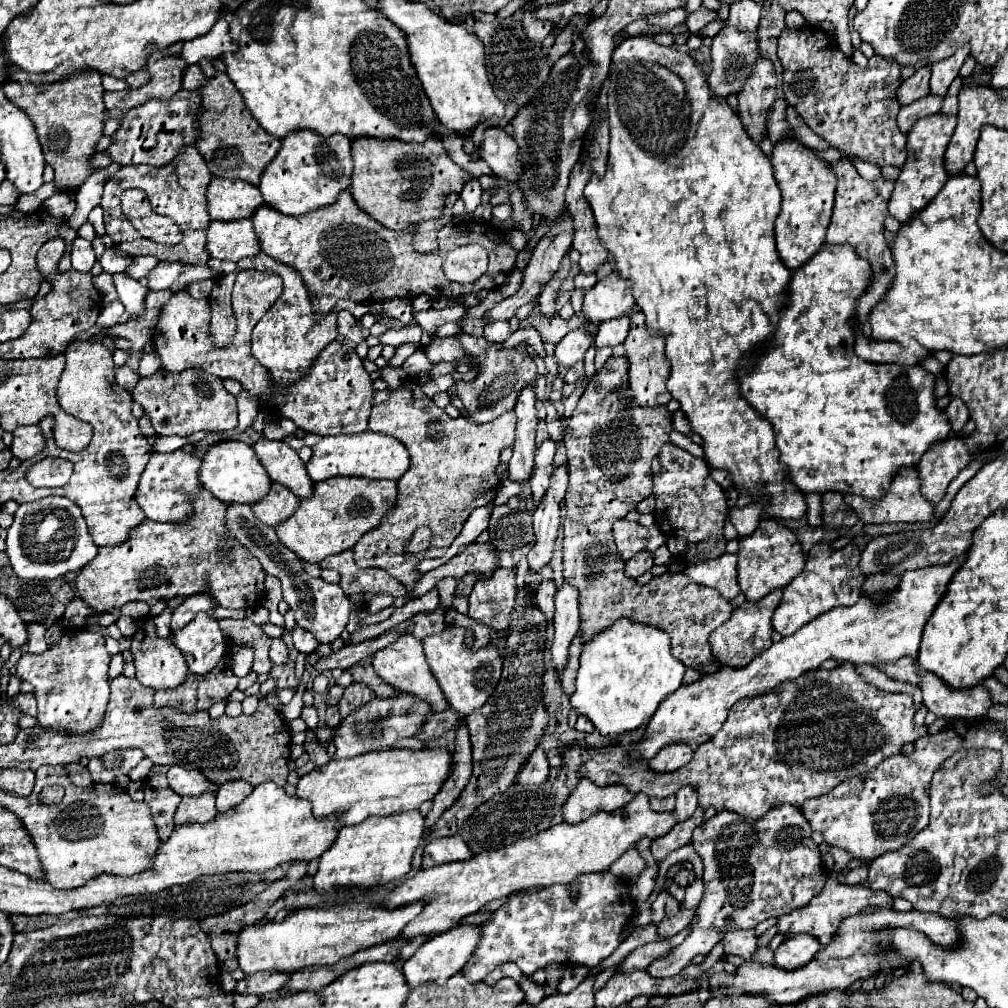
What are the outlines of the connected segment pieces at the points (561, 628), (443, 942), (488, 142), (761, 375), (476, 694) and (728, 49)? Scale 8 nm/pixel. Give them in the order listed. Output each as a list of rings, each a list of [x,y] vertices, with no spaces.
[[[563,583],[563,587],[555,595],[553,625],[555,625],[555,639],[551,645],[553,667],[561,675],[561,669],[567,663],[569,643],[579,629],[579,591],[569,583]]]
[[[459,925],[453,927],[445,933],[439,933],[435,937],[431,937],[429,941],[425,941],[413,957],[409,957],[403,963],[403,975],[407,981],[407,987],[413,989],[421,983],[425,985],[443,985],[453,973],[461,971],[461,967],[467,963],[469,955],[473,953],[473,947],[477,947],[477,939],[479,939],[479,927],[475,925]]]
[[[487,127],[485,137],[479,147],[479,155],[493,169],[495,175],[505,177],[507,181],[517,181],[521,173],[519,149],[513,137],[503,127]]]
[[[823,243],[817,255],[791,275],[775,339],[737,361],[741,397],[771,423],[781,455],[779,461],[803,493],[839,491],[879,499],[889,489],[899,467],[917,465],[929,445],[947,439],[951,433],[945,413],[935,407],[935,377],[929,371],[919,365],[877,365],[853,353],[857,335],[853,311],[857,295],[865,291],[865,283],[869,283],[869,265],[849,243]]]
[[[447,625],[443,633],[427,635],[425,639],[421,639],[421,643],[431,673],[441,685],[441,691],[451,709],[467,717],[473,709],[481,707],[489,699],[489,695],[497,685],[497,679],[501,677],[501,655],[497,647],[487,645],[477,651],[473,651],[473,647],[465,647],[465,629],[457,625]]]
[[[717,33],[711,45],[711,75],[709,75],[709,87],[717,93],[717,97],[727,97],[729,93],[739,93],[745,81],[745,75],[749,75],[753,59],[757,59],[759,43],[755,37],[747,37],[741,33]]]

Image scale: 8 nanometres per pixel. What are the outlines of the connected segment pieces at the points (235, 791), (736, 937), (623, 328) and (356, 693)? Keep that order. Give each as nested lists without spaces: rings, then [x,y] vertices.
[[[231,781],[217,787],[217,811],[233,809],[237,803],[241,803],[251,791],[251,785],[247,781]]]
[[[729,929],[721,939],[725,955],[735,953],[743,959],[749,959],[753,951],[757,949],[757,935],[755,931],[741,931],[741,929]]]
[[[637,305],[633,309],[629,309],[629,313],[625,313],[625,317],[621,319],[613,319],[609,323],[603,323],[599,327],[599,333],[595,337],[595,347],[597,349],[603,349],[603,347],[615,347],[617,343],[623,343],[625,341],[625,335],[629,331],[629,315],[633,311],[639,311]]]
[[[351,683],[349,687],[345,687],[345,693],[343,693],[341,701],[339,701],[341,717],[343,715],[349,715],[349,711],[353,707],[359,707],[361,703],[367,703],[373,697],[375,697],[375,693],[365,683]]]

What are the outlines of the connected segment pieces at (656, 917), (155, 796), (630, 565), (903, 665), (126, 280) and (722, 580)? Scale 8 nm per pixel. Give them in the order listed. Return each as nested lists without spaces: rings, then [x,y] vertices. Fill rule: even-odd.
[[[663,889],[659,895],[657,895],[657,899],[653,901],[653,925],[659,925],[661,921],[663,921],[663,917],[665,917],[665,901],[667,901],[667,897],[669,897],[669,891],[667,889]]]
[[[157,773],[155,777],[149,777],[145,781],[145,803],[151,809],[151,817],[155,821],[159,839],[167,839],[175,827],[173,815],[181,801],[181,797],[173,791],[169,791],[169,785],[165,783],[165,775]]]
[[[639,551],[637,555],[633,555],[627,563],[625,563],[625,575],[627,577],[639,577],[645,571],[649,571],[653,567],[653,553],[651,551]]]
[[[899,659],[897,663],[893,663],[889,667],[879,667],[879,669],[883,673],[887,673],[887,677],[891,677],[891,679],[907,681],[907,683],[913,683],[913,685],[919,683],[919,677],[917,677],[915,667],[913,667],[913,659]]]
[[[113,273],[113,283],[117,287],[119,301],[125,305],[127,313],[131,313],[131,317],[141,315],[145,311],[143,299],[149,293],[149,289],[143,287],[137,279],[133,279],[127,273]]]
[[[725,553],[717,559],[707,559],[703,563],[685,567],[685,575],[689,575],[695,583],[717,589],[725,599],[735,599],[741,589],[737,585],[737,555]]]

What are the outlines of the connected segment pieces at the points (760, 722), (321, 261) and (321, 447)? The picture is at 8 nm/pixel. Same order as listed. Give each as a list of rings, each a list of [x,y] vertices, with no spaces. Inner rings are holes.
[[[843,661],[831,671],[813,669],[793,681],[777,685],[763,695],[737,701],[729,711],[729,717],[721,731],[703,745],[699,745],[693,753],[693,759],[677,771],[655,773],[647,767],[645,759],[631,759],[629,751],[625,751],[623,747],[615,747],[609,753],[597,753],[589,761],[585,761],[579,767],[577,775],[597,785],[625,785],[629,793],[641,791],[647,797],[667,797],[677,793],[683,785],[693,785],[697,789],[699,805],[703,809],[727,809],[757,821],[773,807],[781,807],[785,803],[801,807],[807,799],[821,797],[845,779],[873,771],[887,757],[899,755],[905,743],[915,743],[917,739],[927,735],[927,725],[919,727],[913,717],[915,703],[911,695],[887,693],[867,683],[857,673],[853,663]]]
[[[341,191],[333,205],[319,207],[299,217],[283,215],[269,205],[257,207],[251,217],[255,235],[259,239],[261,251],[269,257],[291,265],[297,269],[309,287],[313,299],[313,311],[319,315],[329,313],[339,299],[351,299],[359,303],[385,301],[393,297],[413,299],[421,293],[433,299],[449,299],[459,293],[477,293],[481,289],[499,289],[509,271],[515,265],[517,251],[509,245],[504,233],[493,229],[491,225],[483,225],[477,221],[459,221],[449,223],[437,235],[439,247],[429,253],[421,253],[413,249],[413,231],[391,231],[357,209],[349,191]],[[475,237],[475,239],[473,239]],[[449,241],[449,243],[445,243]],[[479,243],[489,251],[489,269],[483,277],[479,277],[471,285],[459,285],[445,277],[443,259],[449,251],[459,245]]]
[[[363,431],[355,435],[335,435],[335,437],[321,437],[317,445],[311,447],[313,455],[307,461],[307,475],[317,483],[337,475],[349,477],[367,477],[367,479],[393,479],[397,481],[409,469],[409,453],[391,435]]]

